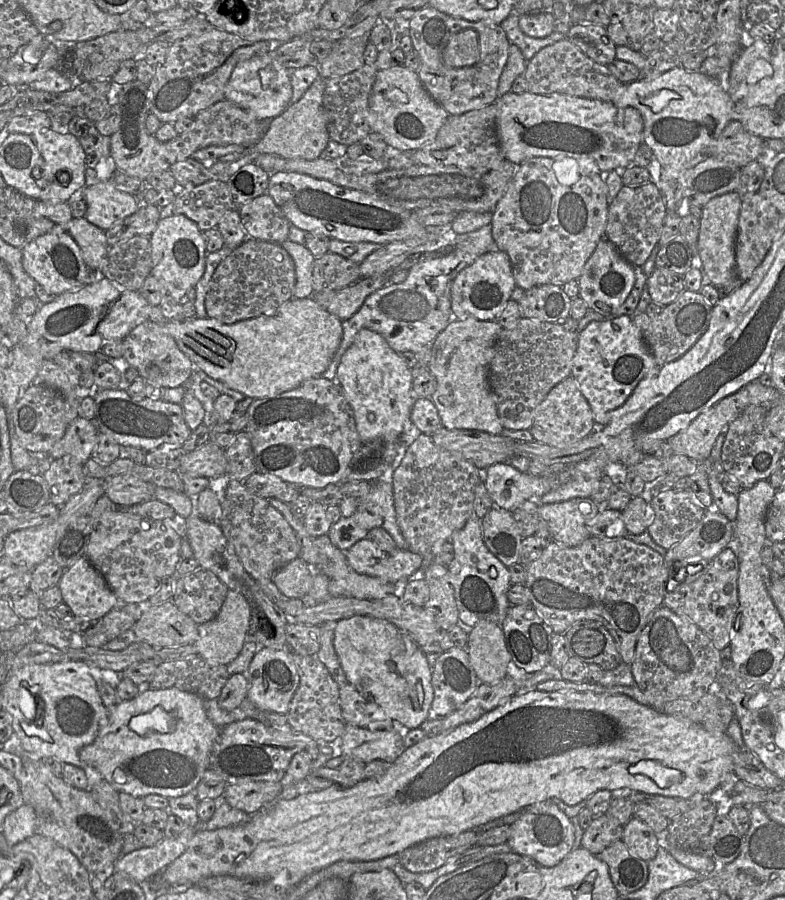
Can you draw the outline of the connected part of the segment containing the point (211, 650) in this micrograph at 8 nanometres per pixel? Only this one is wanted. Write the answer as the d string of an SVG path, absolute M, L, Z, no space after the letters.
M228 590L218 614L208 622L198 625L198 635L194 642L198 656L211 665L228 665L240 653L246 641L250 622L250 607L245 597Z

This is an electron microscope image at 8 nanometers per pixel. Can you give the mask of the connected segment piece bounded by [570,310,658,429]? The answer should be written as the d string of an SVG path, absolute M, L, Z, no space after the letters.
M596 311L588 312L579 320L581 334L572 362L571 376L587 400L595 421L595 429L602 429L612 412L622 406L638 383L658 368L654 357L645 347L639 328L626 316L607 320Z

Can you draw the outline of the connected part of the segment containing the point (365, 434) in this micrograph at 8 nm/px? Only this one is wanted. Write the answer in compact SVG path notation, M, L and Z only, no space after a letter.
M371 330L361 332L339 360L336 381L353 410L356 428L363 443L375 439L388 442L400 440L405 422L411 420L415 401L411 396L413 375L382 335Z

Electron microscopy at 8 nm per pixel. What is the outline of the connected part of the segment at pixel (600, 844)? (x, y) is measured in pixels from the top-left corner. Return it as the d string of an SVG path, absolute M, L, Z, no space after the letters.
M606 814L595 816L584 830L581 846L593 855L598 855L606 847L622 839L623 826Z

